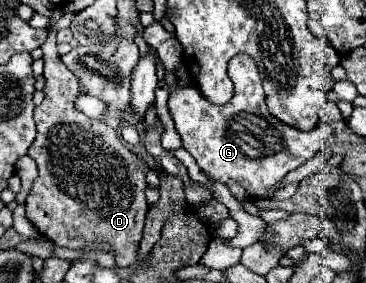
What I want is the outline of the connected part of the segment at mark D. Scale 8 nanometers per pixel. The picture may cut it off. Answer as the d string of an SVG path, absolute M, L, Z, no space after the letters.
M50 34L48 40L42 44L44 52L44 102L34 110L36 120L36 140L28 148L28 154L38 164L38 178L32 184L32 190L26 198L26 218L36 226L36 230L58 244L58 240L64 240L62 244L72 250L82 250L90 244L110 244L114 246L114 256L118 266L130 266L136 258L138 244L142 240L142 228L144 228L144 216L148 210L148 202L144 196L146 190L146 174L144 170L134 162L132 152L120 142L118 134L80 110L76 110L74 102L80 94L86 94L86 88L78 84L78 78L60 62L60 56L56 52L56 34Z

